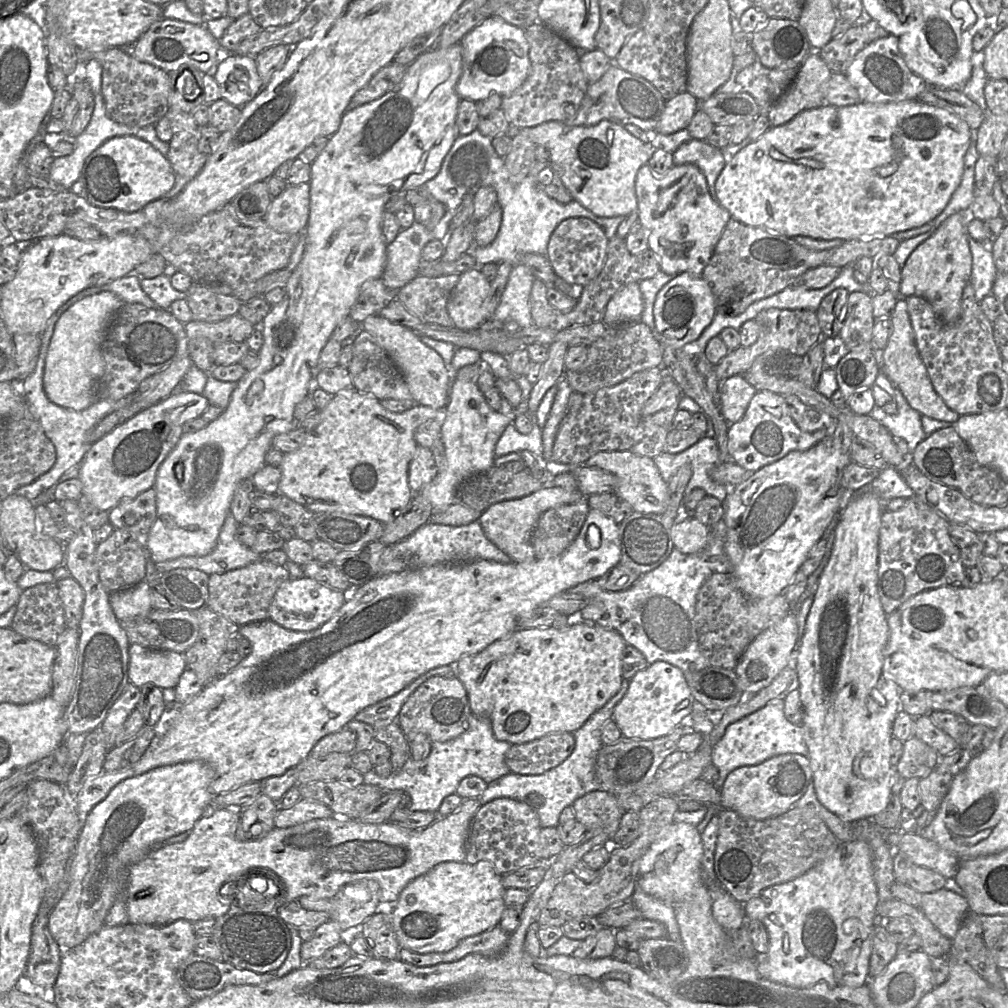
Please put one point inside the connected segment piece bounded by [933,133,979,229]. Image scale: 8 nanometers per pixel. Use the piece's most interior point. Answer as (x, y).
(961, 200)

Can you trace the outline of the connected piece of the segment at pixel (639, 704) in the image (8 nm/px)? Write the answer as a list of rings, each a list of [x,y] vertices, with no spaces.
[[[655,661],[630,679],[625,695],[613,709],[612,719],[624,737],[655,739],[684,723],[694,710],[694,701],[682,670],[666,661]]]

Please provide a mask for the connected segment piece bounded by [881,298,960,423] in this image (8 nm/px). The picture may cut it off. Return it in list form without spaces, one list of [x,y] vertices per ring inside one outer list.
[[[898,298],[891,315],[891,321],[892,331],[887,346],[883,350],[881,372],[902,392],[909,405],[921,415],[939,421],[955,423],[960,415],[948,408],[942,398],[937,394],[918,352],[905,298]]]

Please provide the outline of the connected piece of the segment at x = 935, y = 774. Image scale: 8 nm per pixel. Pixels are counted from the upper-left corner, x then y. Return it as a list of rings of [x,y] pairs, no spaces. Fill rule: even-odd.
[[[936,769],[920,779],[920,803],[930,814],[935,815],[937,813],[944,797],[949,791],[952,780],[953,775],[939,772]]]

